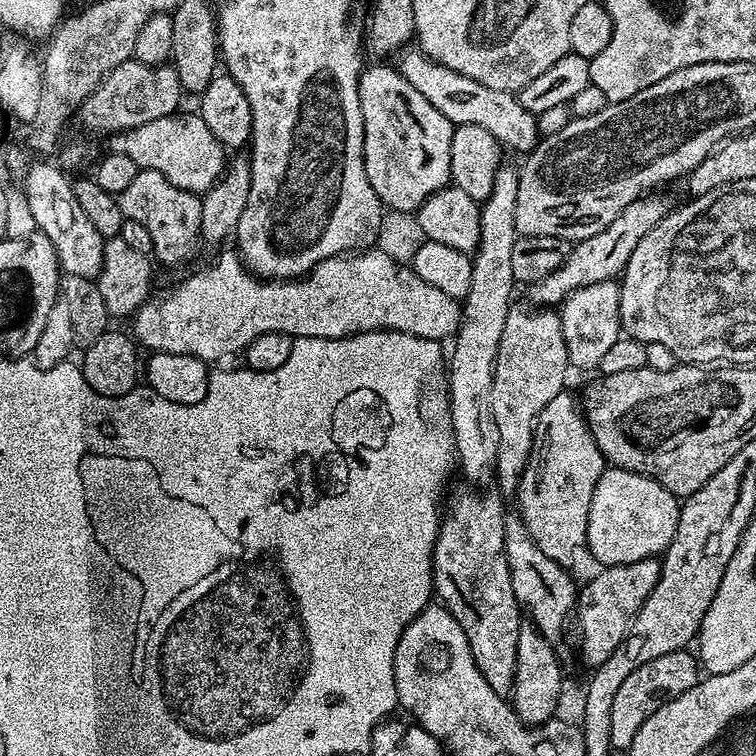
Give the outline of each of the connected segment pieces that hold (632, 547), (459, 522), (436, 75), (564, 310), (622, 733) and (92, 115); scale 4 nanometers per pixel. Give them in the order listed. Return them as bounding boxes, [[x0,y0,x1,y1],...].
[[586,467,681,566],[432,490,522,697],[398,51,541,154],[559,280,622,369],[610,650,702,750],[78,58,183,137]]

